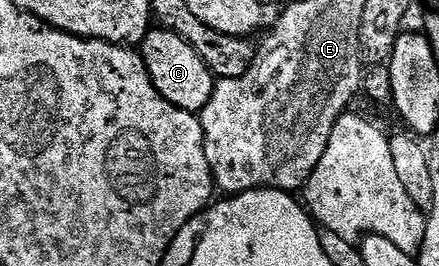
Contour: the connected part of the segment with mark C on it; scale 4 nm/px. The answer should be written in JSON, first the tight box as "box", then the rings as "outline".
{"box":[140,26,216,114],"outline":[[[161,26],[151,27],[141,42],[140,51],[152,82],[165,100],[172,102],[177,108],[195,114],[201,113],[202,108],[208,106],[216,77],[204,58],[180,34]]]}

